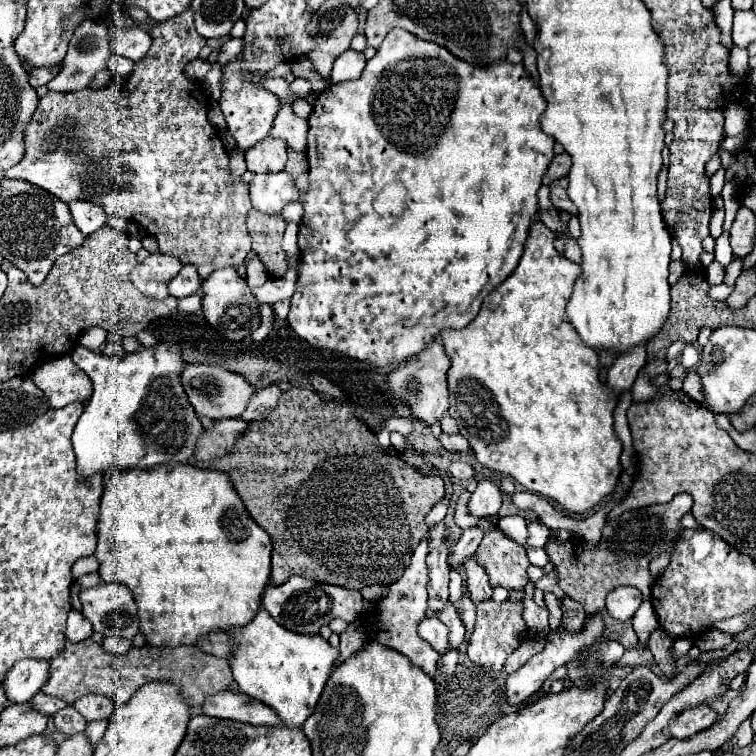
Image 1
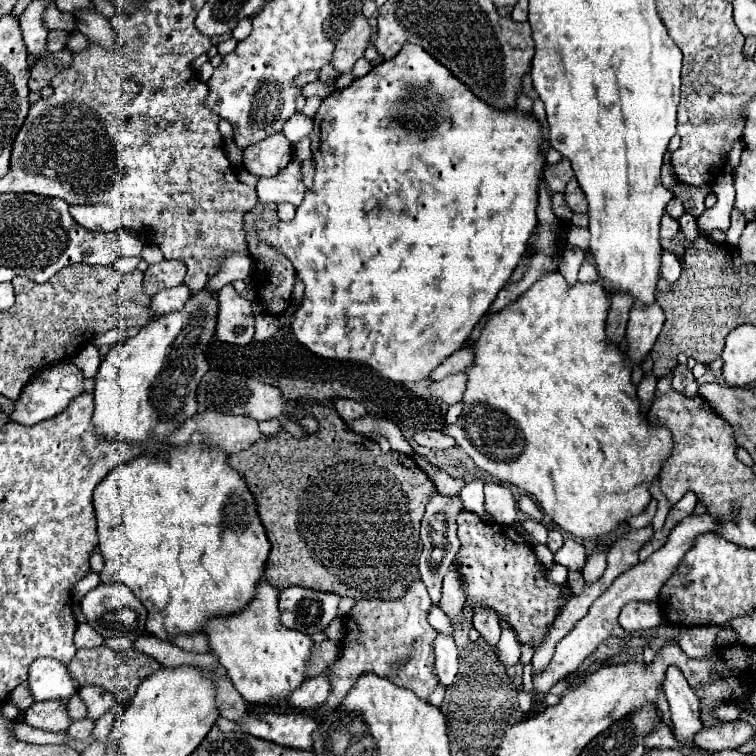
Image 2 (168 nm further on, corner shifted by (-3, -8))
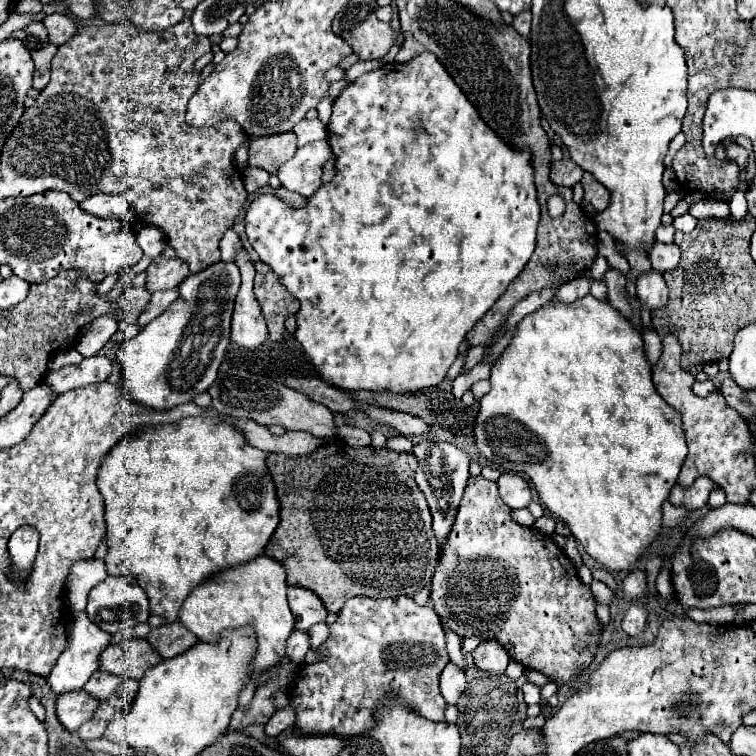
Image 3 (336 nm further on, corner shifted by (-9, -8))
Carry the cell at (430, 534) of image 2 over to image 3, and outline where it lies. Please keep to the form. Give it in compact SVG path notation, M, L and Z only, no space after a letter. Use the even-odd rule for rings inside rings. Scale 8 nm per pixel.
M422 440L414 444L412 454L418 458L418 468L416 468L416 484L424 492L430 512L432 512L432 528L438 540L438 548L442 550L446 544L446 534L450 534L450 528L454 526L454 516L458 512L458 504L462 498L462 492L468 482L468 456L458 450L450 442L438 442L438 440Z

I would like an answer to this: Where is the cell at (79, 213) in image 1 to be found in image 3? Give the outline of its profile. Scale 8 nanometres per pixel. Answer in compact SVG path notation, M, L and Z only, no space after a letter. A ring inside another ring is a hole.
M96 194L86 198L80 208L92 216L98 216L102 220L118 220L124 218L130 212L130 204L120 194Z

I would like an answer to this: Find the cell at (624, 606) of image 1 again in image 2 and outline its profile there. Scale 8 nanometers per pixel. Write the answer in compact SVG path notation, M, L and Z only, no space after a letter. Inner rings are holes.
M628 602L620 612L620 626L628 632L648 630L662 622L662 612L656 602Z

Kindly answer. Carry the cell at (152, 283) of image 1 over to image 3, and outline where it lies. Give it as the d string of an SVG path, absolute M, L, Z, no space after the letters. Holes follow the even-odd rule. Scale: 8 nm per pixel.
M158 256L158 260L152 260L152 264L146 268L146 290L158 292L178 288L178 282L182 282L186 276L190 276L190 270L184 260Z

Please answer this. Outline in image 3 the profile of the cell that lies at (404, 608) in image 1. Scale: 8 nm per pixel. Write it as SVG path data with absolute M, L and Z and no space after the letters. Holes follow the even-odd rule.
M354 596L340 610L340 618L330 626L330 638L320 646L322 658L318 664L302 666L296 682L290 690L296 706L296 726L304 734L362 734L372 724L372 710L386 692L394 692L408 708L414 708L420 716L440 722L444 720L446 700L438 688L438 676L448 664L446 640L442 622L432 606L420 606L414 598L396 596L386 600L374 600L366 596Z

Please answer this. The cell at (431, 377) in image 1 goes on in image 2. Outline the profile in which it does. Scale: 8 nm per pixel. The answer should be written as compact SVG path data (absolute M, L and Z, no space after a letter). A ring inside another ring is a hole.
M452 374L452 376L448 376L448 378L440 380L440 382L434 382L430 386L430 392L440 402L452 406L452 404L462 400L462 394L466 390L466 382L468 382L466 374Z

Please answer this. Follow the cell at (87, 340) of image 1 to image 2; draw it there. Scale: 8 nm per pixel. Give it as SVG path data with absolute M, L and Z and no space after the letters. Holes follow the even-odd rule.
M88 344L84 346L74 358L72 362L80 368L82 376L84 378L94 378L98 368L100 368L100 354L98 354L98 348L94 344Z

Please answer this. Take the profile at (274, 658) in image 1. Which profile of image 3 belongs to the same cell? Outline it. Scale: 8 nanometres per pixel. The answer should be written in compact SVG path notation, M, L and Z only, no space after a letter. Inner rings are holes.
M258 556L240 568L228 570L228 574L220 572L212 580L196 586L182 604L180 622L190 628L200 642L208 644L216 644L224 630L252 628L258 650L250 662L250 672L262 676L286 660L286 640L294 632L294 614L288 608L286 588L284 566L268 556Z

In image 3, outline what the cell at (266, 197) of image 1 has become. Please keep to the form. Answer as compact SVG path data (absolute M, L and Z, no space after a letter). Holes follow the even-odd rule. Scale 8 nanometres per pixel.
M326 140L306 144L298 148L292 160L288 160L286 164L282 164L282 168L278 168L276 176L286 190L308 198L322 184L320 182L322 166L328 158L332 158L332 152Z

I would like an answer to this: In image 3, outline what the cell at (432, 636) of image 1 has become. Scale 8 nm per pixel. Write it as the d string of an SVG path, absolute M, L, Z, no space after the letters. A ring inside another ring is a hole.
M448 662L440 674L440 692L448 704L458 704L460 694L466 690L466 674L454 662Z

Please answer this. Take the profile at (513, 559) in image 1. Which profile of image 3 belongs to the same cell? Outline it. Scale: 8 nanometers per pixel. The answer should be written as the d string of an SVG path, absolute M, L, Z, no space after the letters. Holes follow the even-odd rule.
M476 476L476 478L468 478L468 486L464 490L464 496L462 496L462 502L458 506L458 516L456 516L456 522L452 526L452 532L444 544L444 550L442 550L442 556L438 560L438 566L436 566L436 572L432 576L432 592L430 592L430 600L432 600L432 606L436 610L436 614L440 616L440 620L450 626L458 636L478 636L482 640L498 640L504 644L504 648L510 652L510 658L514 658L516 662L522 662L528 670L540 670L544 674L548 674L552 680L556 680L558 684L568 684L572 680L576 680L582 670L588 668L588 664L592 662L592 656L596 652L596 646L600 642L600 622L594 614L594 596L590 592L590 586L584 586L578 576L576 576L576 566L570 562L570 558L566 558L566 554L552 542L550 536L546 534L540 534L538 530L534 528L526 528L526 526L520 526L516 524L512 518L510 518L510 508L498 498L498 486L496 482L490 482L482 476Z

